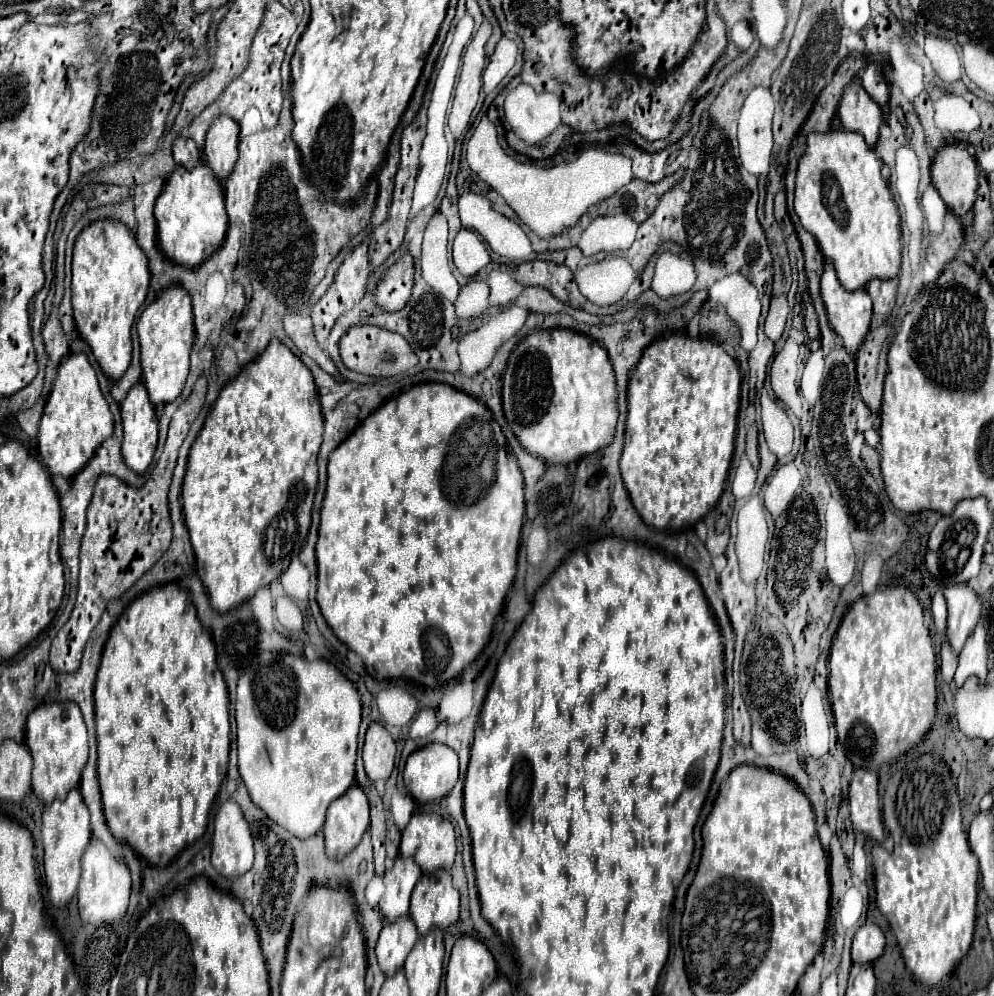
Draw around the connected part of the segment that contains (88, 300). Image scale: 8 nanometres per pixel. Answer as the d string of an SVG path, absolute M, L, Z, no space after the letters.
M96 219L88 227L82 229L74 243L72 251L72 309L74 309L74 321L76 329L82 335L82 339L92 347L92 353L96 361L100 363L102 371L110 379L120 379L132 357L132 339L130 329L132 321L140 309L140 305L146 299L150 283L150 271L148 271L148 259L140 245L136 243L134 233L116 219Z

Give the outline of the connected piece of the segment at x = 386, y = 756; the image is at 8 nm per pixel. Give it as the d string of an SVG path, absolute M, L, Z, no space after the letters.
M372 723L366 731L362 751L366 775L372 781L388 779L394 769L394 757L396 757L396 743L392 735L386 731L382 723Z

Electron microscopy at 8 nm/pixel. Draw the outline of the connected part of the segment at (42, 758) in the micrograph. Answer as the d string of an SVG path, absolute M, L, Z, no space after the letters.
M66 701L64 705L40 705L34 709L26 723L26 745L34 759L32 789L46 805L66 797L66 793L80 783L80 773L88 759L88 733L74 701Z

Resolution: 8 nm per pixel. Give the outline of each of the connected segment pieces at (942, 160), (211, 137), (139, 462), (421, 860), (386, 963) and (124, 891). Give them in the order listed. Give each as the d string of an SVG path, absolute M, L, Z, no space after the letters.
M952 141L936 153L932 161L932 185L954 215L964 217L972 211L978 187L978 169L966 147Z
M216 117L214 125L210 125L206 133L204 155L208 167L214 171L218 179L226 179L234 169L234 161L238 159L238 123L228 117Z
M136 383L120 403L124 441L122 457L132 471L144 473L152 463L158 443L158 419L142 383Z
M416 813L412 815L410 823L402 831L402 843L400 843L400 855L412 857L424 873L434 873L436 869L450 869L456 855L456 833L450 821L446 821L438 813Z
M410 915L402 917L402 921L394 921L394 925L384 925L376 945L380 969L386 975L394 975L404 965L404 959L414 947L416 939L418 929Z
M92 837L90 845L82 853L80 865L82 865L82 875L80 875L80 883L78 883L80 917L86 923L94 923L94 925L122 919L126 913L126 907L128 907L128 897L130 897L130 871L124 865L124 861L120 857L114 857L106 849L106 845L102 845L102 841Z

